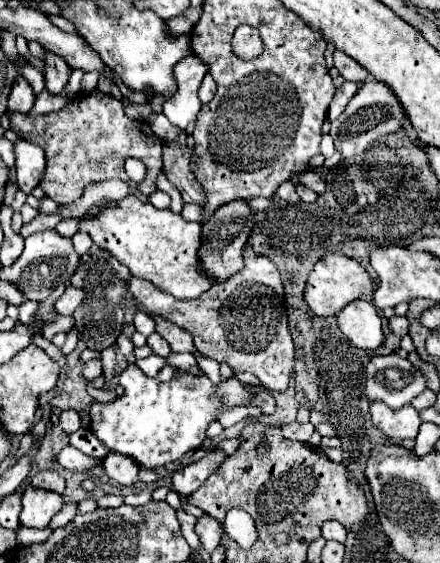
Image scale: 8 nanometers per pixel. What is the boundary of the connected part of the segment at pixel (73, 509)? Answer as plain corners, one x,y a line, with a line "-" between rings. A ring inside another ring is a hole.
65,504
65,506
61,508
61,512
55,514
53,520
49,522
49,530
57,530
59,526
69,524
69,522
75,518
75,514
77,514
77,504

